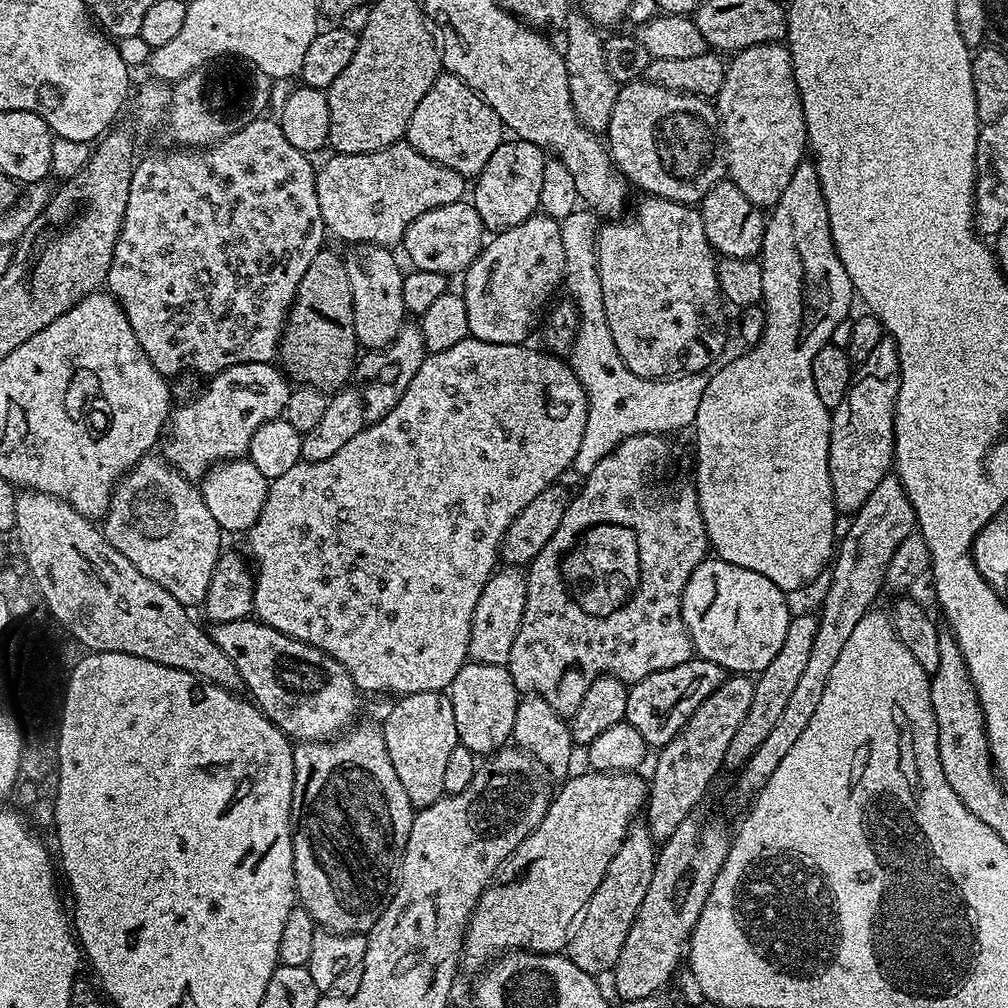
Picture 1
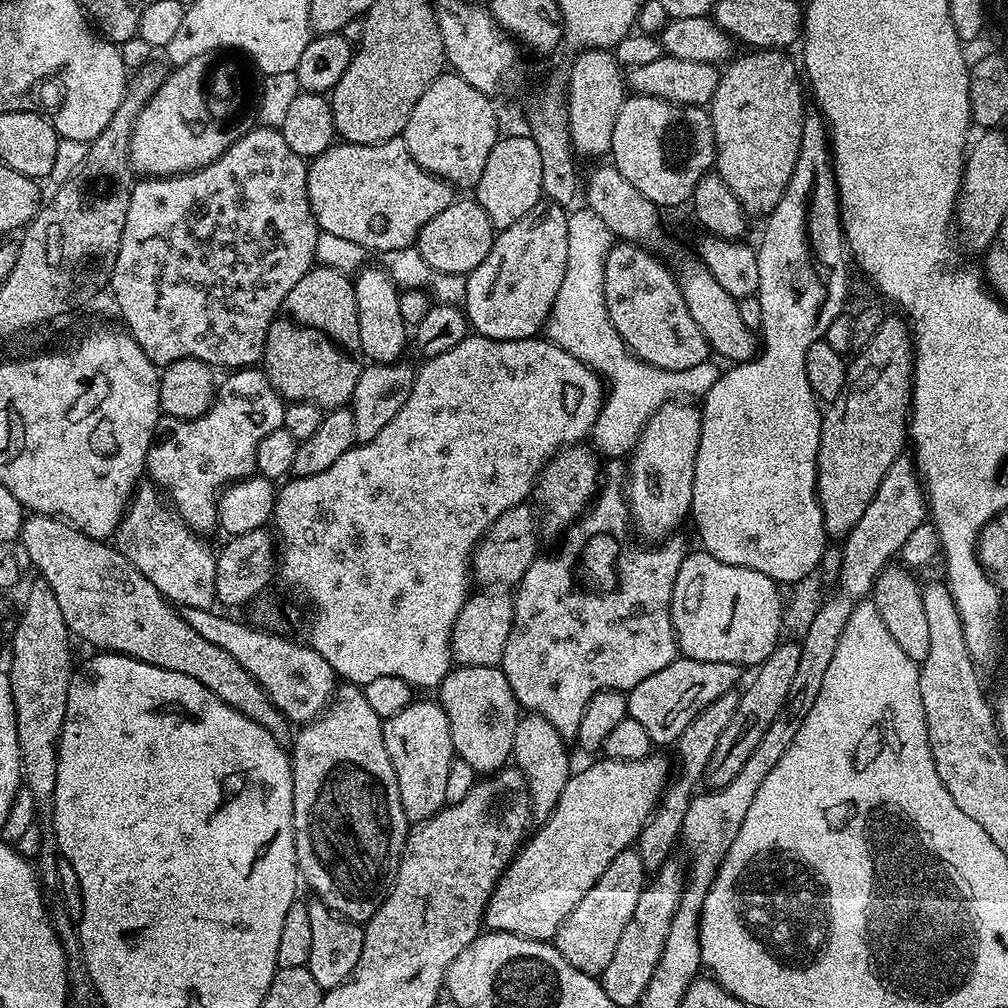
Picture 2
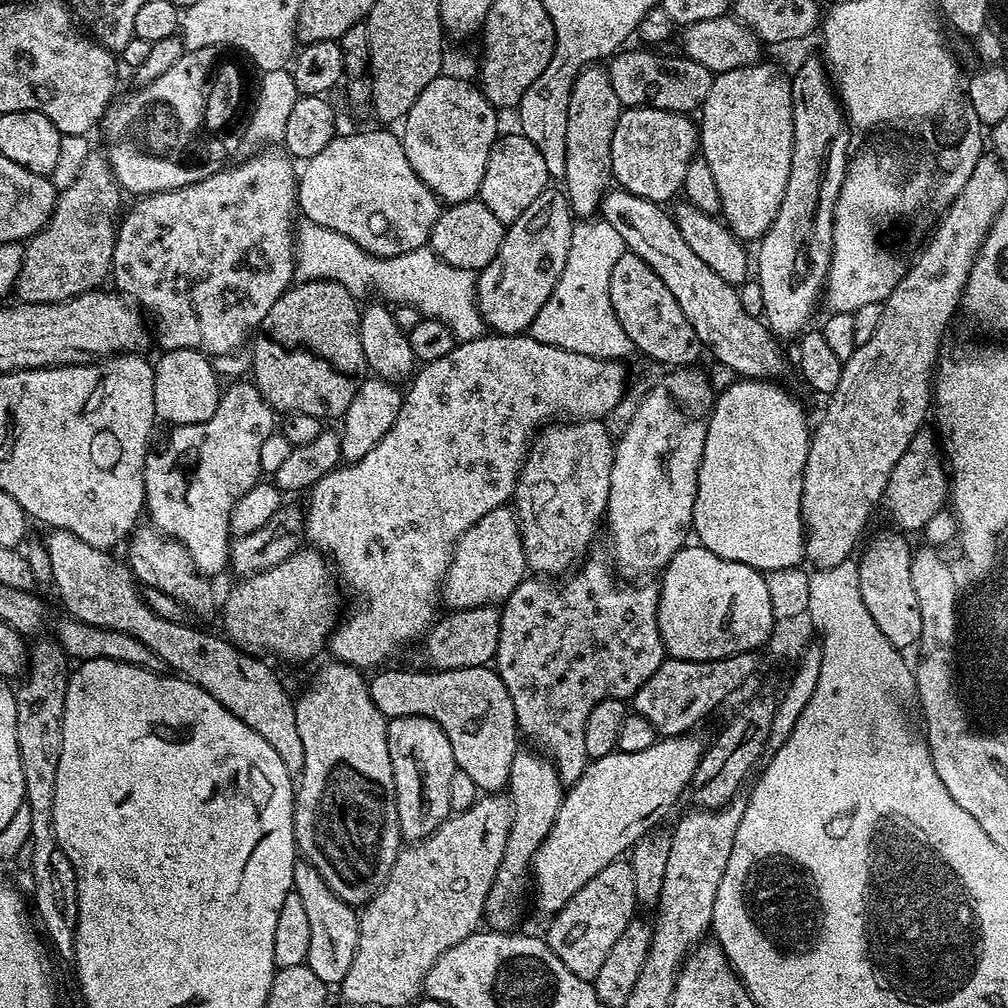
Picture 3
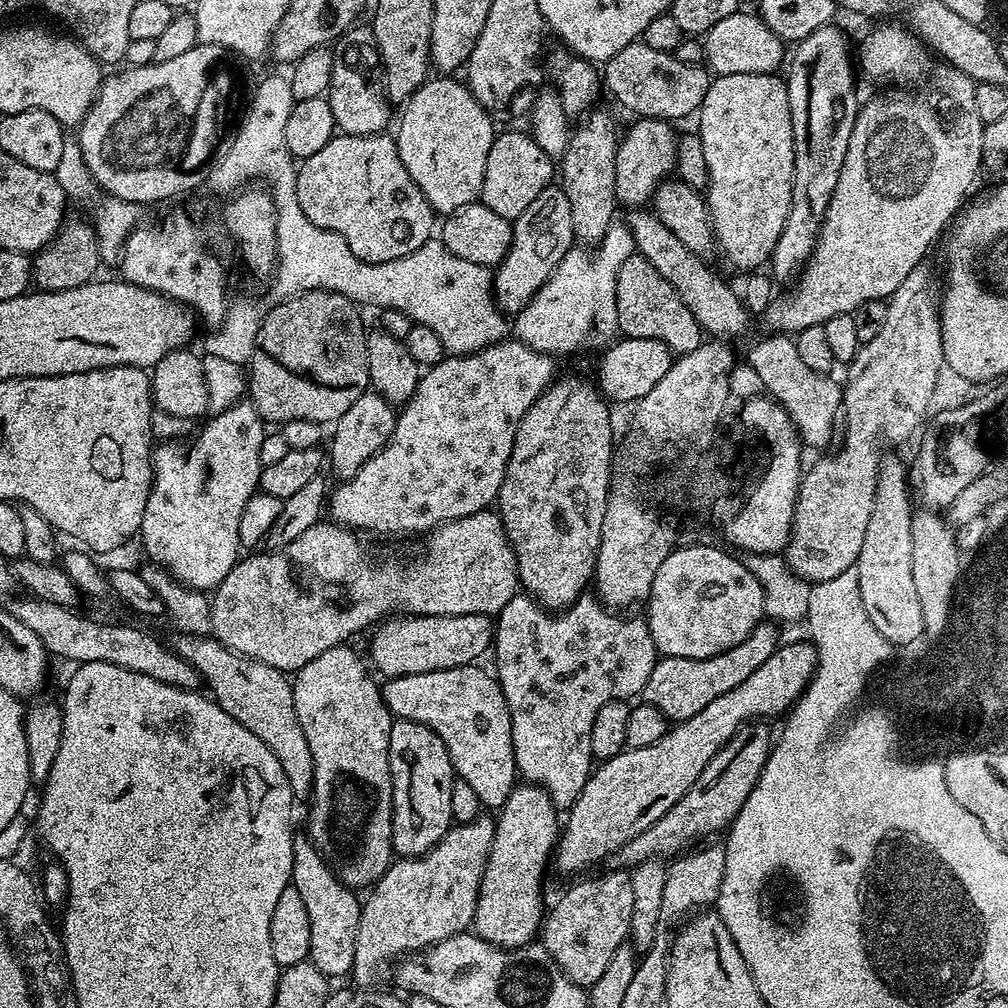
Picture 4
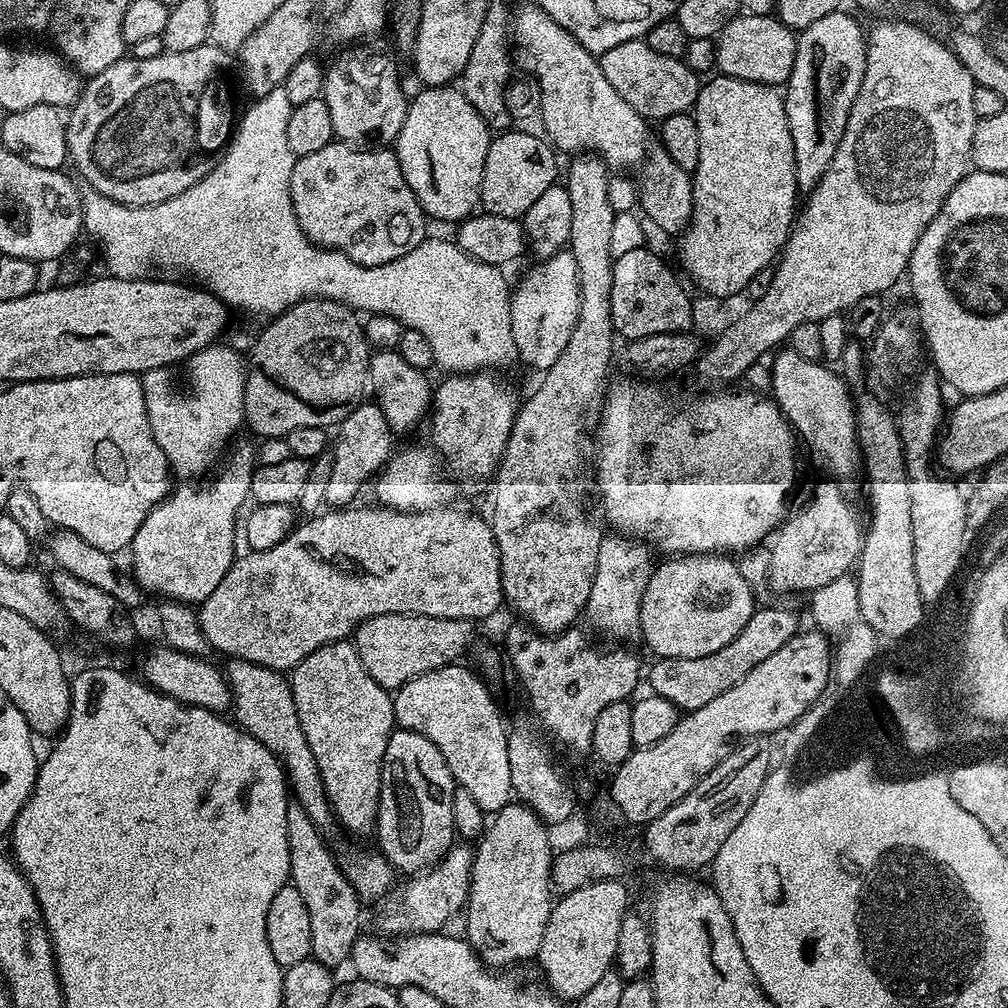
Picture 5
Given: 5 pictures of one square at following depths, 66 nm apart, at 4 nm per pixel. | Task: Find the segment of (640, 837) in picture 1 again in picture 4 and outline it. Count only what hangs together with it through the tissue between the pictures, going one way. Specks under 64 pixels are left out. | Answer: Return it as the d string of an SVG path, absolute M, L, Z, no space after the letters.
M624 870L605 873L605 876L574 885L553 908L551 905L542 924L544 949L567 976L581 986L598 982L610 958L614 958L619 948L625 947L630 936L628 926L634 910L632 877Z

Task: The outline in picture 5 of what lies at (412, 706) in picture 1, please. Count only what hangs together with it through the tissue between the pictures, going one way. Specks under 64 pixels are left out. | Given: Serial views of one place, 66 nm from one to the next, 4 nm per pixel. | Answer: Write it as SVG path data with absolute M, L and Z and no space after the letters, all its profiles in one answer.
M405 728L393 731L386 746L384 768L380 771L380 805L376 811L374 829L374 837L376 836L377 842L380 843L377 844L379 851L383 852L393 869L400 871L401 868L402 871L408 872L404 874L419 873L440 863L440 859L452 849L457 839L452 795L457 787L446 766L446 758L442 758L438 746L434 746L430 738L422 738L422 734Z

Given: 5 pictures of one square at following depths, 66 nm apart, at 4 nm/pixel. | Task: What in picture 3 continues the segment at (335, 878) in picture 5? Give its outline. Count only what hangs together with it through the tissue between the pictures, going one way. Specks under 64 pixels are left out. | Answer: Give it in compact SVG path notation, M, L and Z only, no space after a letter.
M298 862L294 866L294 878L292 879L292 890L302 898L306 915L310 921L310 950L306 961L310 970L322 978L322 982L329 986L338 986L346 978L350 970L350 962L354 962L354 954L358 950L358 930L360 929L360 918L357 909L353 905L342 902L322 882L322 874L314 870L306 862Z

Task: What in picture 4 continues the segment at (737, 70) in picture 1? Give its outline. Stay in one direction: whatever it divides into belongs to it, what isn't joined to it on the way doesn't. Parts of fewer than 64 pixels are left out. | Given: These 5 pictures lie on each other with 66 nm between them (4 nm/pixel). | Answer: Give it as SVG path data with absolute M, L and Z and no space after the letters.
M770 72L716 76L709 83L698 113L698 135L702 138L702 154L706 154L706 203L708 215L712 218L714 244L718 252L720 248L732 268L756 270L767 265L782 234L782 226L786 226L790 210L794 178L794 130L790 118L788 85L778 77Z

